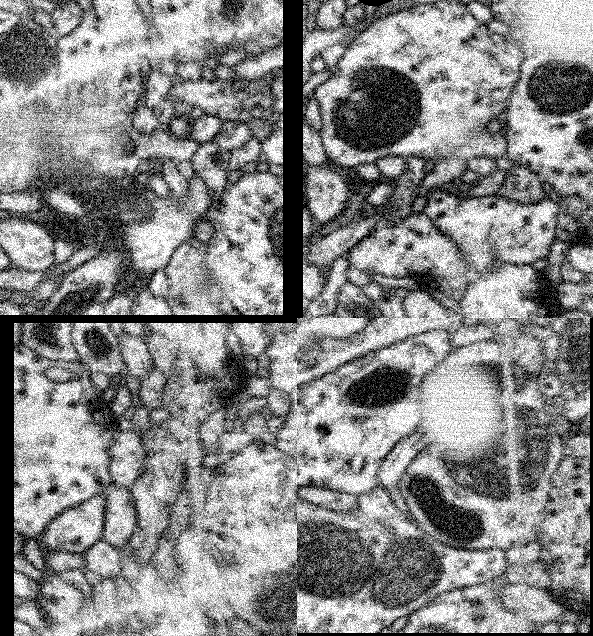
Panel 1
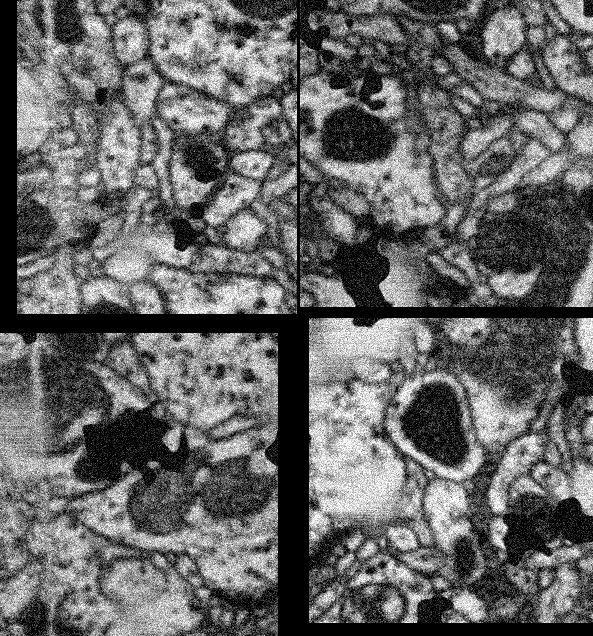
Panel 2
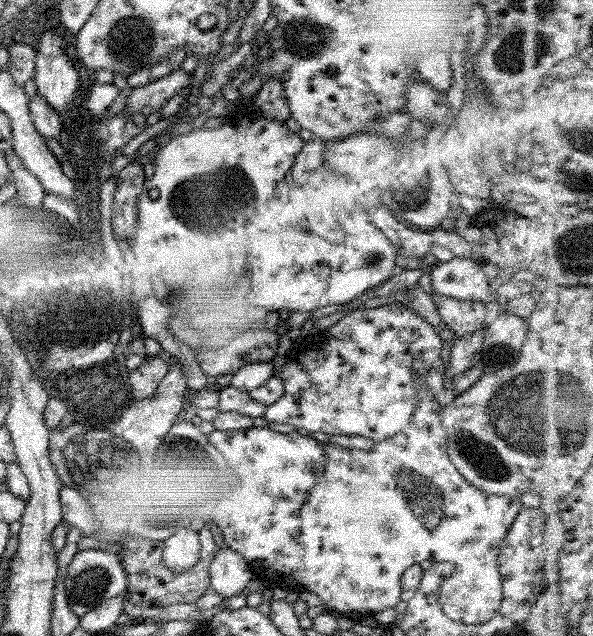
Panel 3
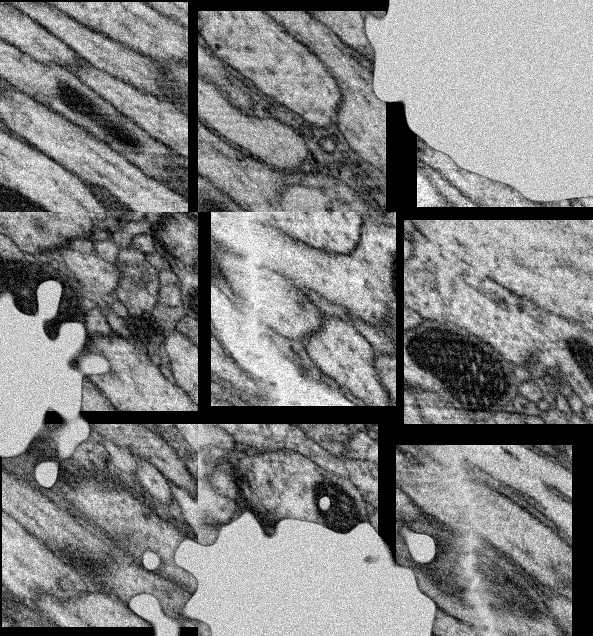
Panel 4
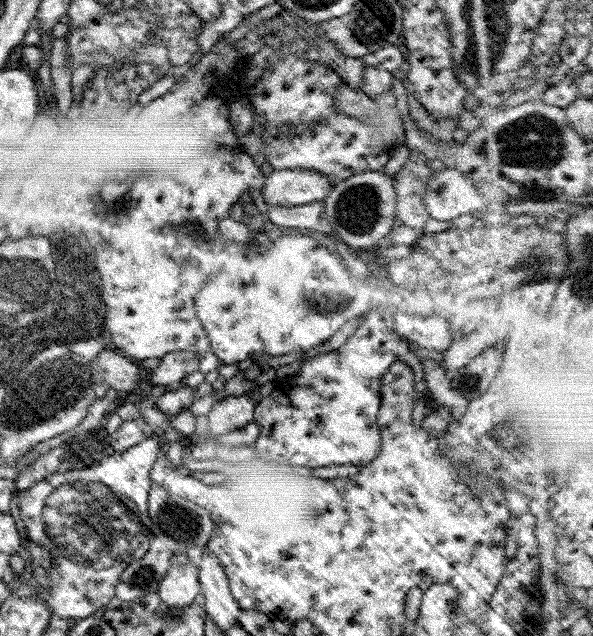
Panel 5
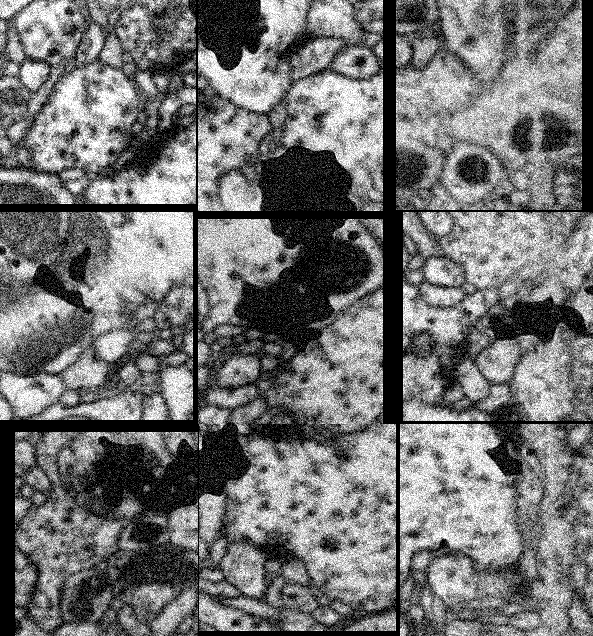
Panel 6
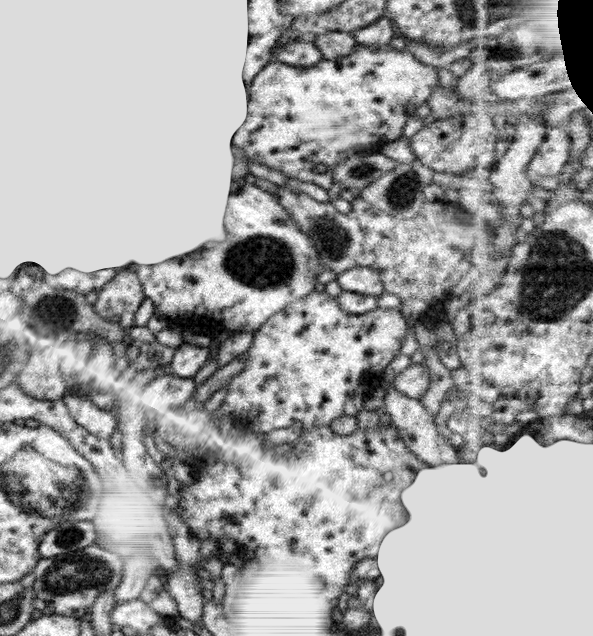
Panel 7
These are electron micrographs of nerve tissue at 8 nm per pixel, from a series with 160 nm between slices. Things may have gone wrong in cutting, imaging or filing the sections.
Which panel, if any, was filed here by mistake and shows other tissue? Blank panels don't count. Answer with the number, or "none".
4

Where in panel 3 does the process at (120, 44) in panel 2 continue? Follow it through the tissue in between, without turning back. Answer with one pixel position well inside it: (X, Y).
(435, 68)

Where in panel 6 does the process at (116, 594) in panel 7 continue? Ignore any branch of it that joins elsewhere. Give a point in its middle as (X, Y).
(167, 621)

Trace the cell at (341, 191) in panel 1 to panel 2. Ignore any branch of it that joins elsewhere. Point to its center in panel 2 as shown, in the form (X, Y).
(503, 35)

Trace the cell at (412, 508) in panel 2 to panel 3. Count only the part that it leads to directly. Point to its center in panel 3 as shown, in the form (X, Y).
(150, 583)

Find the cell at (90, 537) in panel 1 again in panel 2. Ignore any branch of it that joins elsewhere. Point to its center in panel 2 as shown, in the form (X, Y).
(183, 109)

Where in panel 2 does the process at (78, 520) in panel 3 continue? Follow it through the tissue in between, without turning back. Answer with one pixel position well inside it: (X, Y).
(521, 456)

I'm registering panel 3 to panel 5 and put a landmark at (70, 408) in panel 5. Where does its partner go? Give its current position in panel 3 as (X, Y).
(90, 347)

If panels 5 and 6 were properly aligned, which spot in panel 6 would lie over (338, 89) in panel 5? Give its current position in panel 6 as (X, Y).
(371, 65)

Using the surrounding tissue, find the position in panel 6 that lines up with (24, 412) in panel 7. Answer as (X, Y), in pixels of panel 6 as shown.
(71, 396)

